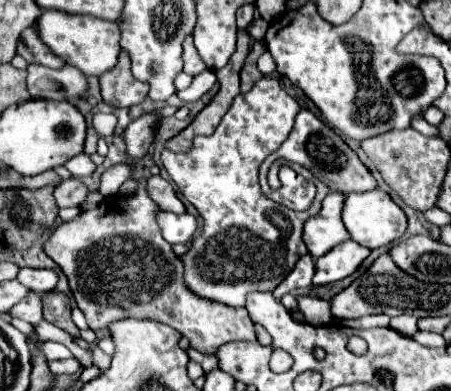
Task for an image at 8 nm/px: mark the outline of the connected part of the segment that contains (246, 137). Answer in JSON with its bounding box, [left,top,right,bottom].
[162,76,328,308]

